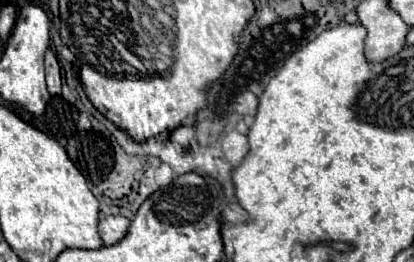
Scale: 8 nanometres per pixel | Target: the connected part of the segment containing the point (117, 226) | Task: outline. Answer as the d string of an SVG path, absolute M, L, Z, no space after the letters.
M106 216L100 220L100 236L104 240L104 246L112 246L116 242L120 242L126 232L128 232L128 226L130 226L130 220L124 218L124 216Z

